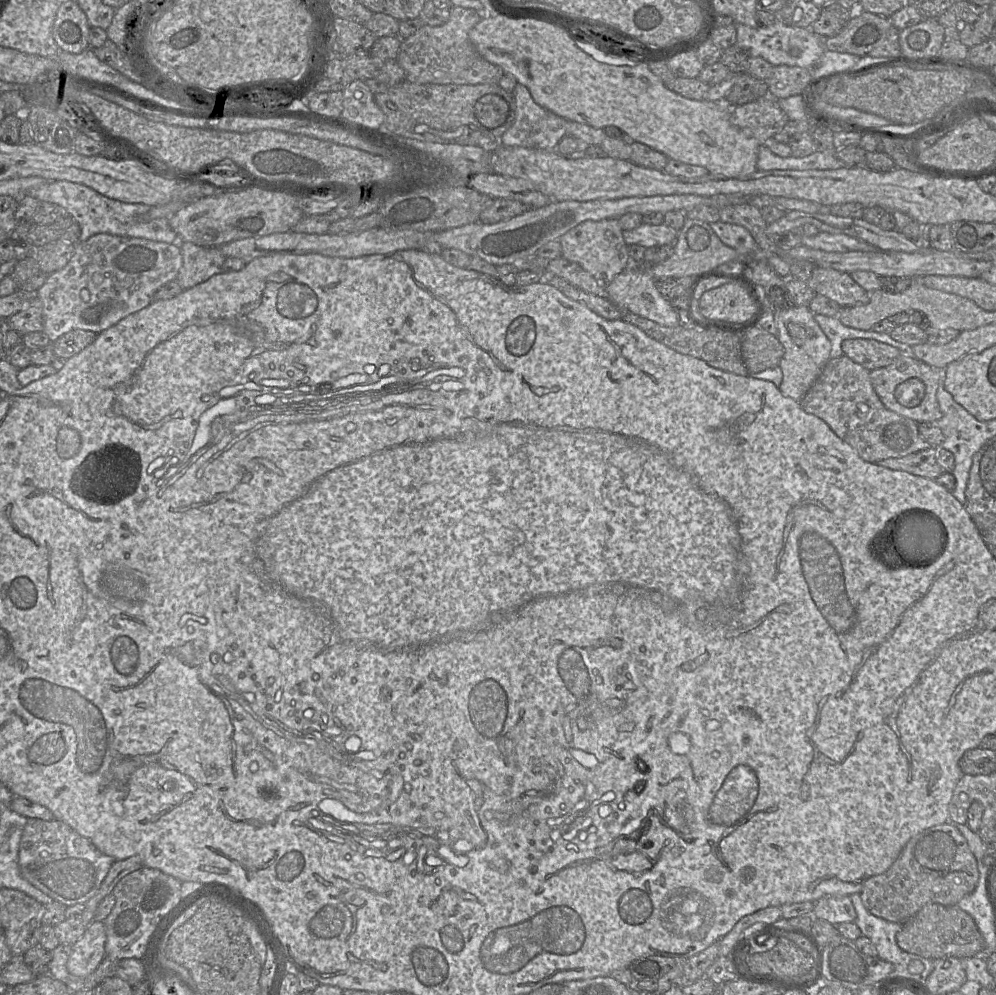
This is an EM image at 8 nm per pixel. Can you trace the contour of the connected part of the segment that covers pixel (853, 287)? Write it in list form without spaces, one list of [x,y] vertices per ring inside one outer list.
[[[815,267],[807,283],[816,294],[828,297],[841,307],[865,305],[870,300],[871,293],[846,272]]]

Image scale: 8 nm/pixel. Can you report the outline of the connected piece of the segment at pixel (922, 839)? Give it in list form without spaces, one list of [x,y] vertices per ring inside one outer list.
[[[950,822],[913,836],[884,873],[868,878],[860,892],[865,908],[890,922],[904,924],[926,904],[956,905],[979,881],[977,860],[963,834]]]

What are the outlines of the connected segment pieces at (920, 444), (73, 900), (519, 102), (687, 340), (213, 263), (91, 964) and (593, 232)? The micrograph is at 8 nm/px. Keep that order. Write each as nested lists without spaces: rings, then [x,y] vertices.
[[[844,354],[830,359],[801,400],[803,410],[825,421],[839,438],[869,463],[900,458],[929,448],[930,445],[919,434],[916,421],[883,405],[873,388],[870,372]]]
[[[28,818],[24,826],[18,853],[22,877],[66,907],[90,900],[97,893],[114,861],[62,821]]]
[[[521,83],[515,86],[514,99],[515,122],[503,134],[502,146],[554,150],[567,134],[568,120],[537,104]]]
[[[630,311],[620,312],[622,314],[621,320],[636,326],[651,338],[678,353],[698,358],[710,366],[726,372],[739,376],[749,376],[749,371],[744,364],[741,354],[741,335],[720,330],[700,330],[691,325],[666,327]]]
[[[180,242],[180,250],[183,260],[176,281],[183,290],[222,273],[226,257],[219,247],[201,247],[191,242]]]
[[[92,921],[83,936],[71,946],[67,970],[76,977],[90,975],[105,958],[106,932],[104,922]]]
[[[617,218],[584,221],[559,238],[562,257],[579,264],[598,282],[607,285],[630,266],[639,266],[630,264],[628,245],[625,243],[622,233],[623,230]]]

